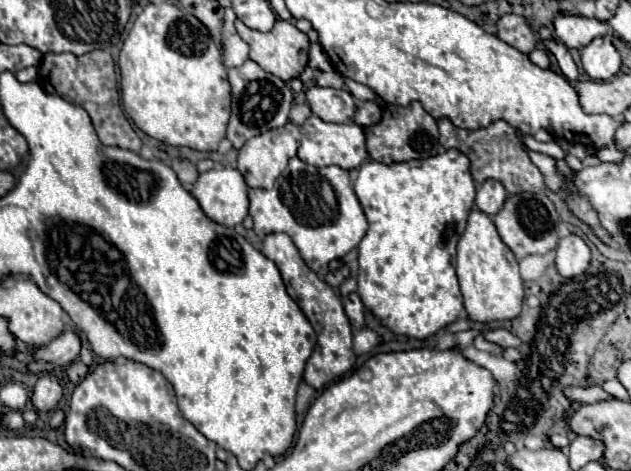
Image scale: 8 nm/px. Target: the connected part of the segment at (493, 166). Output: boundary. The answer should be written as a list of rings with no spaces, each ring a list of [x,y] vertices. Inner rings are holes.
[[[440,119],[438,129],[440,129],[440,145],[444,149],[458,149],[470,159],[470,173],[476,183],[482,183],[486,179],[498,179],[510,195],[516,195],[522,191],[534,193],[546,187],[538,167],[530,161],[528,153],[522,149],[520,139],[516,137],[516,131],[506,121],[494,121],[492,125],[484,129],[470,131],[470,129],[454,127],[452,121],[448,119]]]

